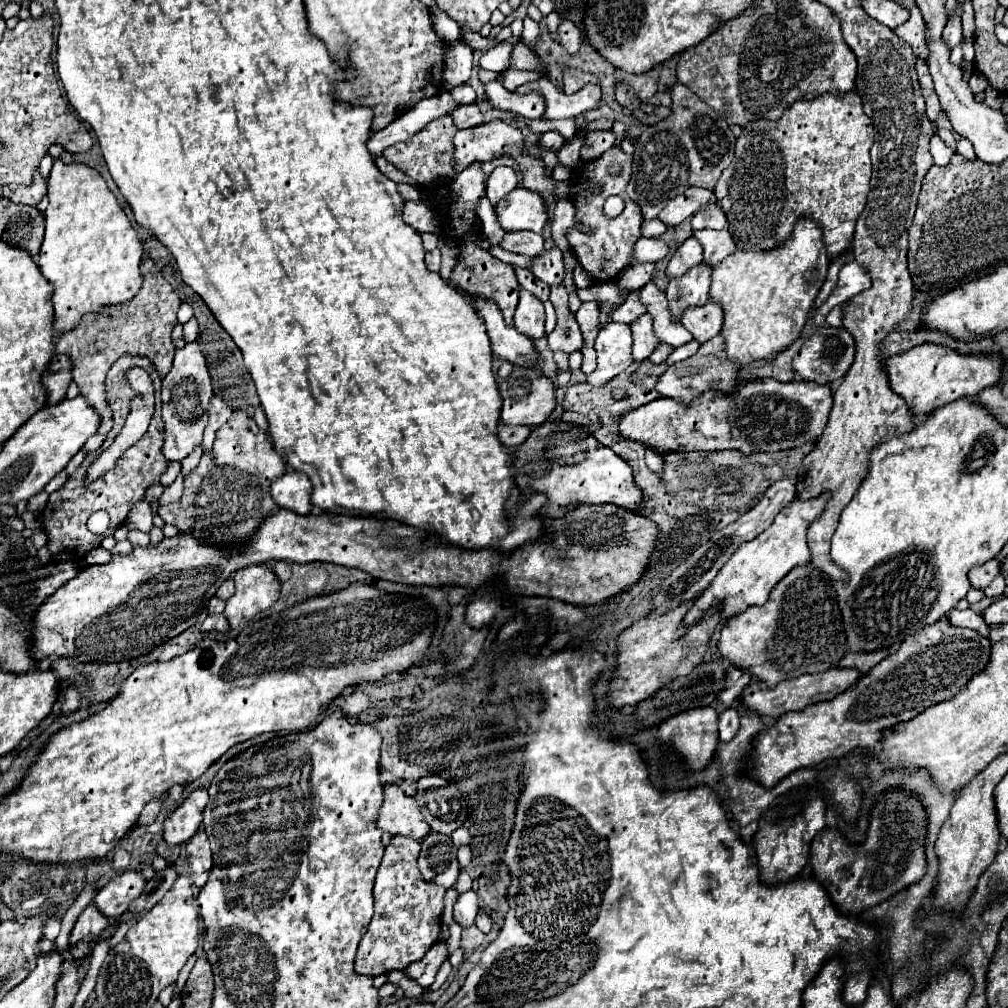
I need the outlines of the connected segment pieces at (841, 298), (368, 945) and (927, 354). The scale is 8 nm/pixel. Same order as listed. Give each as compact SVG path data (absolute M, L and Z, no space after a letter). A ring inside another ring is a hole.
M849 261L841 273L839 273L839 287L833 291L833 297L829 297L829 301L825 305L821 305L821 311L817 311L813 315L813 323L817 327L821 327L825 323L825 317L827 313L835 307L835 305L841 305L845 301L849 301L851 297L863 293L865 289L871 287L871 277L869 277L869 271L865 267L861 267L857 261Z
M393 837L391 845L385 849L373 889L375 915L359 943L355 955L355 973L377 977L381 973L405 969L413 961L419 961L439 939L445 889L439 885L429 885L423 879L417 865L419 851L421 845L409 837Z
M925 343L905 353L891 355L885 359L885 373L893 393L905 399L909 411L917 415L929 415L935 409L953 403L961 397L973 397L985 387L993 387L1001 379L1003 361L997 355L959 355L953 349Z

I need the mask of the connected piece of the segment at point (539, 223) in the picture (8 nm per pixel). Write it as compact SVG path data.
M523 187L513 189L507 197L493 205L499 225L505 233L515 231L533 231L541 233L547 223L547 207L537 197L537 193L527 191Z

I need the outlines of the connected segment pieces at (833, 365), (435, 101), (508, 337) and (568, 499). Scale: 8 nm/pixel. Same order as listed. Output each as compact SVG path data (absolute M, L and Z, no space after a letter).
M821 327L817 329L815 335L807 337L801 351L793 357L793 369L801 375L805 381L815 381L815 383L831 383L835 379L841 379L849 367L853 365L855 359L855 341L845 329L837 327Z
M443 89L441 93L437 93L437 97L419 101L413 109L409 109L407 113L397 117L389 127L381 129L381 133L373 133L373 137L367 143L369 151L373 155L381 155L385 147L391 147L399 141L407 141L417 131L421 131L429 121L449 115L457 107L459 107L459 103L449 95L449 91Z
M473 297L473 307L487 327L491 349L497 357L525 367L537 367L541 363L533 341L519 333L515 327L505 325L497 303L487 301L485 297Z
M545 421L543 425L535 427L527 441L513 449L513 479L523 497L531 497L533 493L545 493L547 503L543 505L541 517L545 519L557 519L563 517L569 509L575 509L583 503L613 503L625 509L635 509L637 501L641 501L641 489L633 485L633 471L621 457L617 457L611 449L599 445L599 441L587 433L587 429L565 423L565 421Z

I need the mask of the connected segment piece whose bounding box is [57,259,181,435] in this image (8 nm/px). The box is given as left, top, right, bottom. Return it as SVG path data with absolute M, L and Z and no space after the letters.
M143 261L143 287L129 305L119 305L117 309L105 309L99 317L85 317L85 321L75 329L57 339L57 353L63 353L73 363L73 381L79 385L81 395L93 403L101 413L103 423L99 433L107 435L113 427L113 413L107 403L105 393L105 375L111 365L123 357L149 357L159 377L165 377L173 365L175 347L171 343L171 329L177 325L177 309L181 305L179 295L157 271L153 261Z

